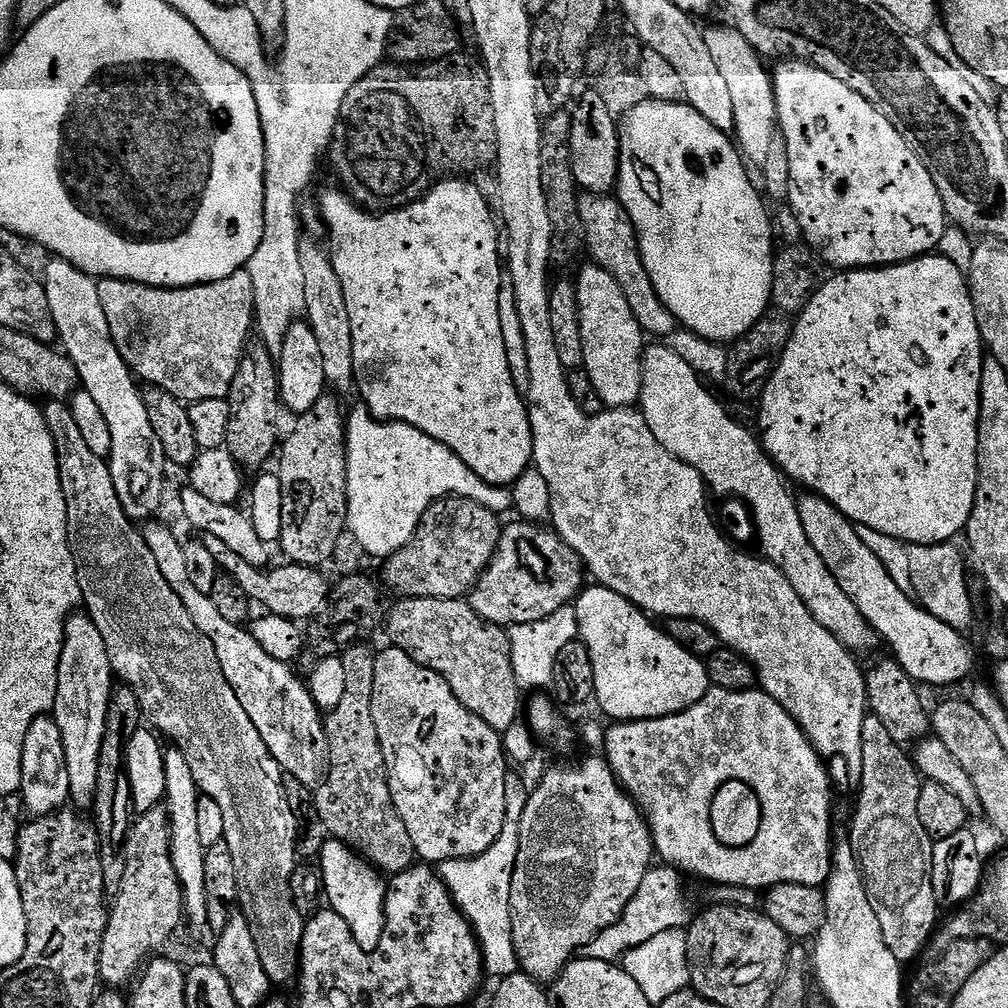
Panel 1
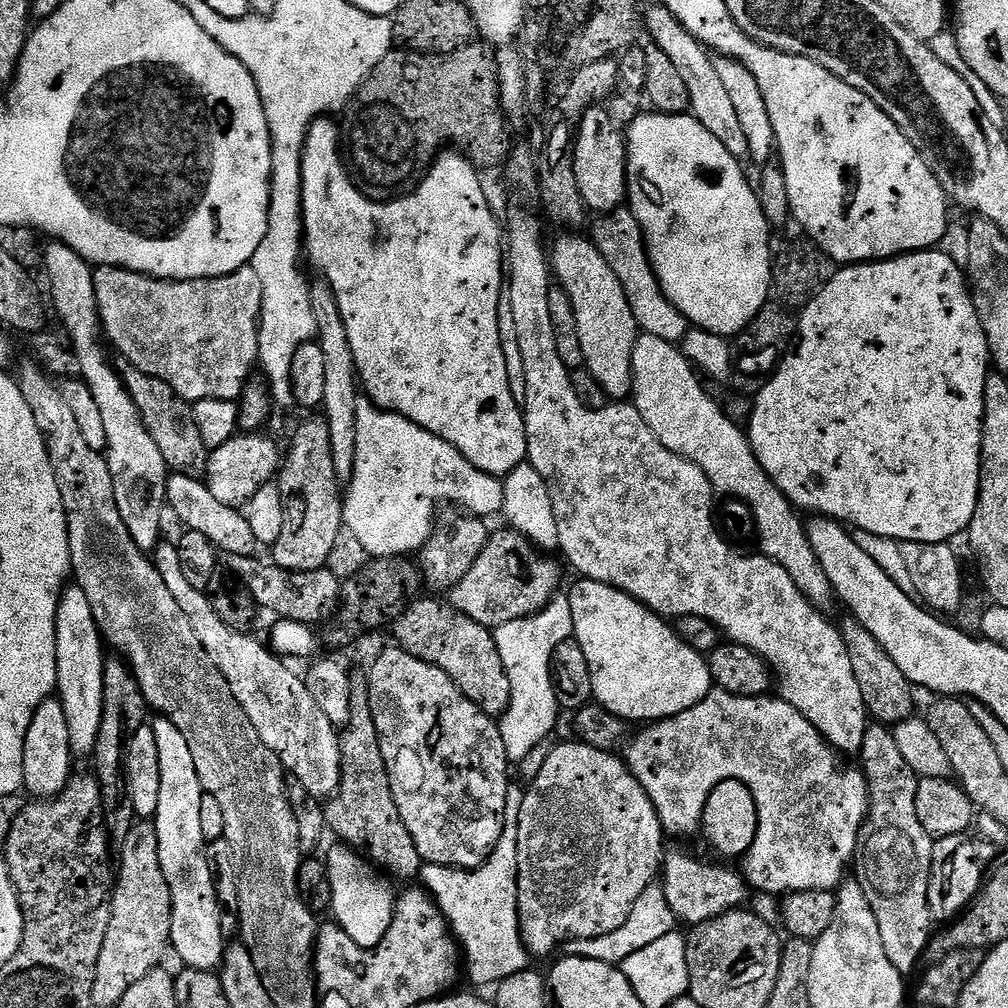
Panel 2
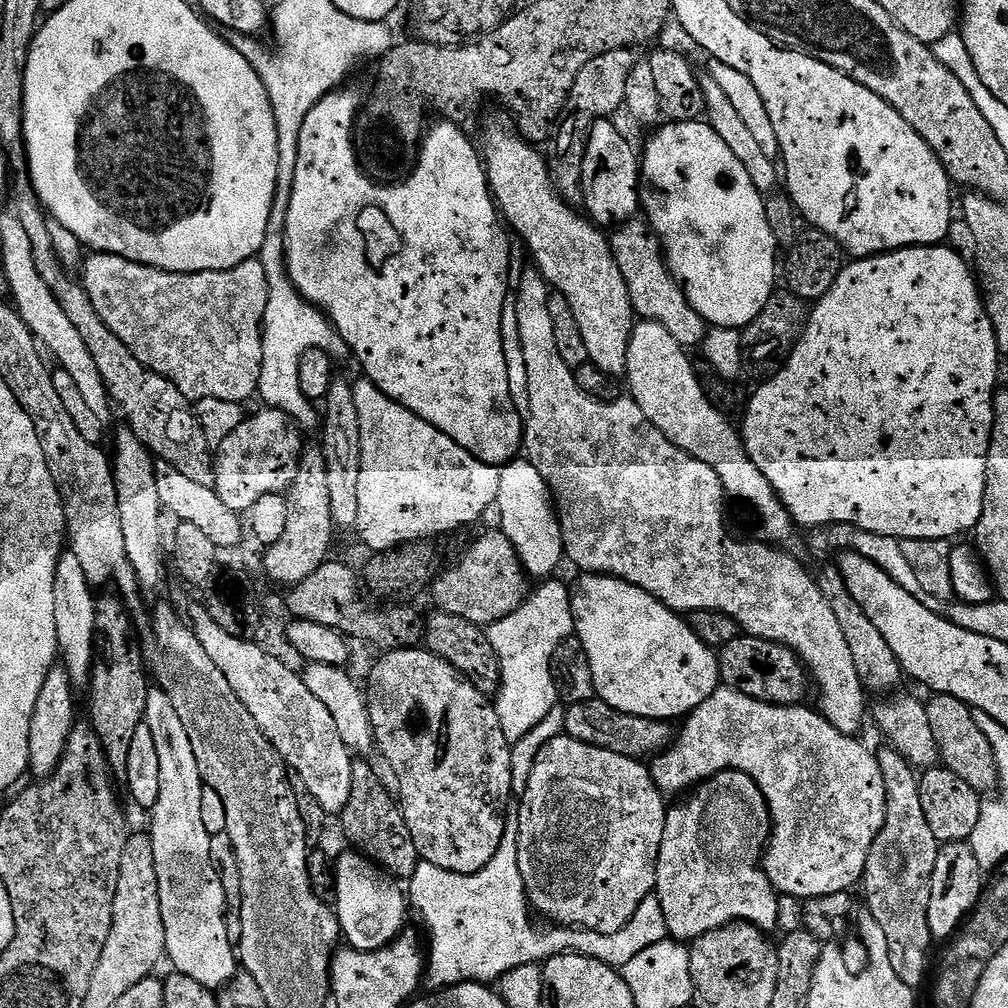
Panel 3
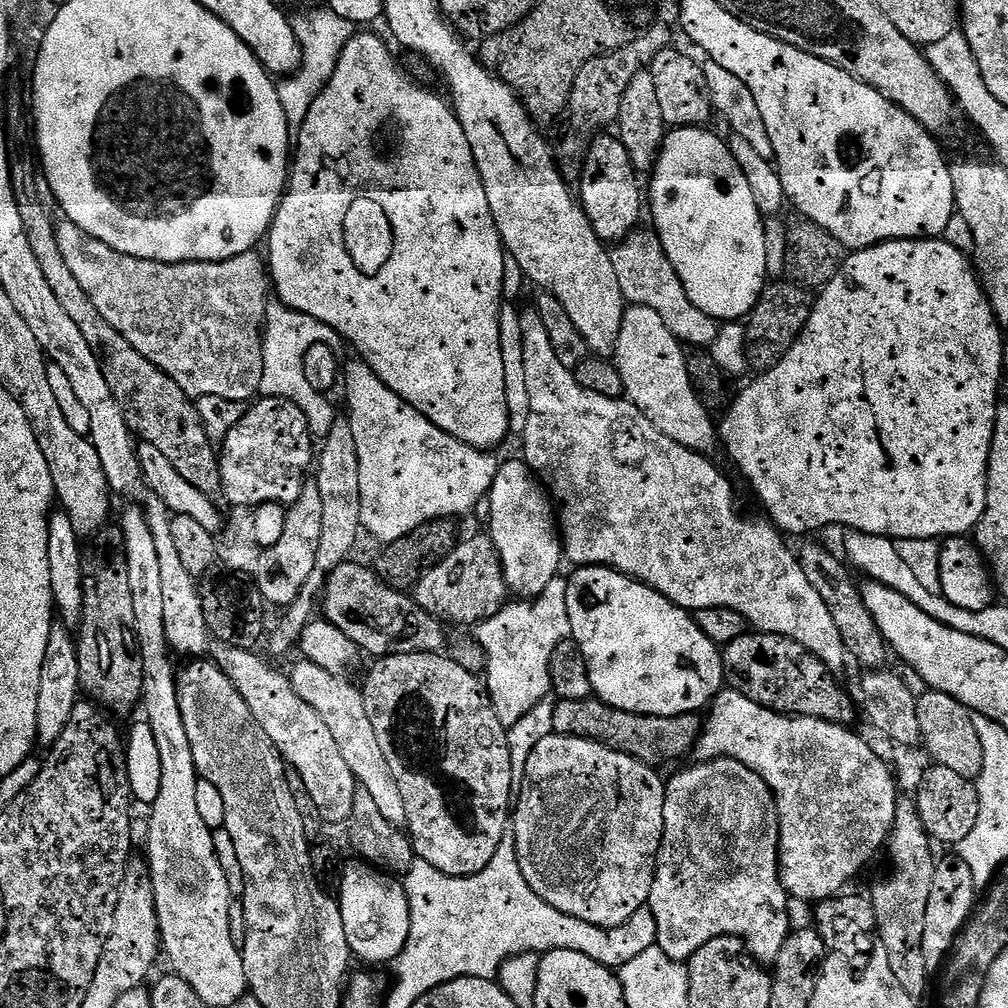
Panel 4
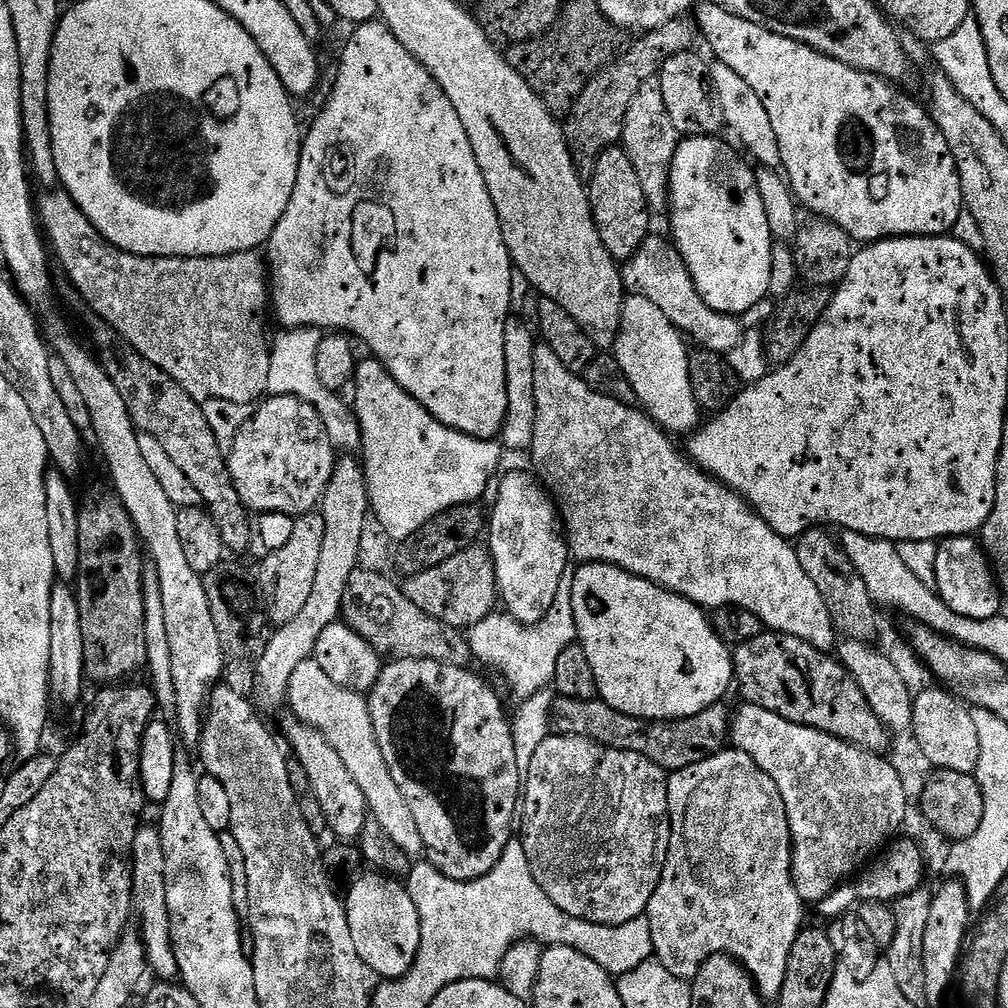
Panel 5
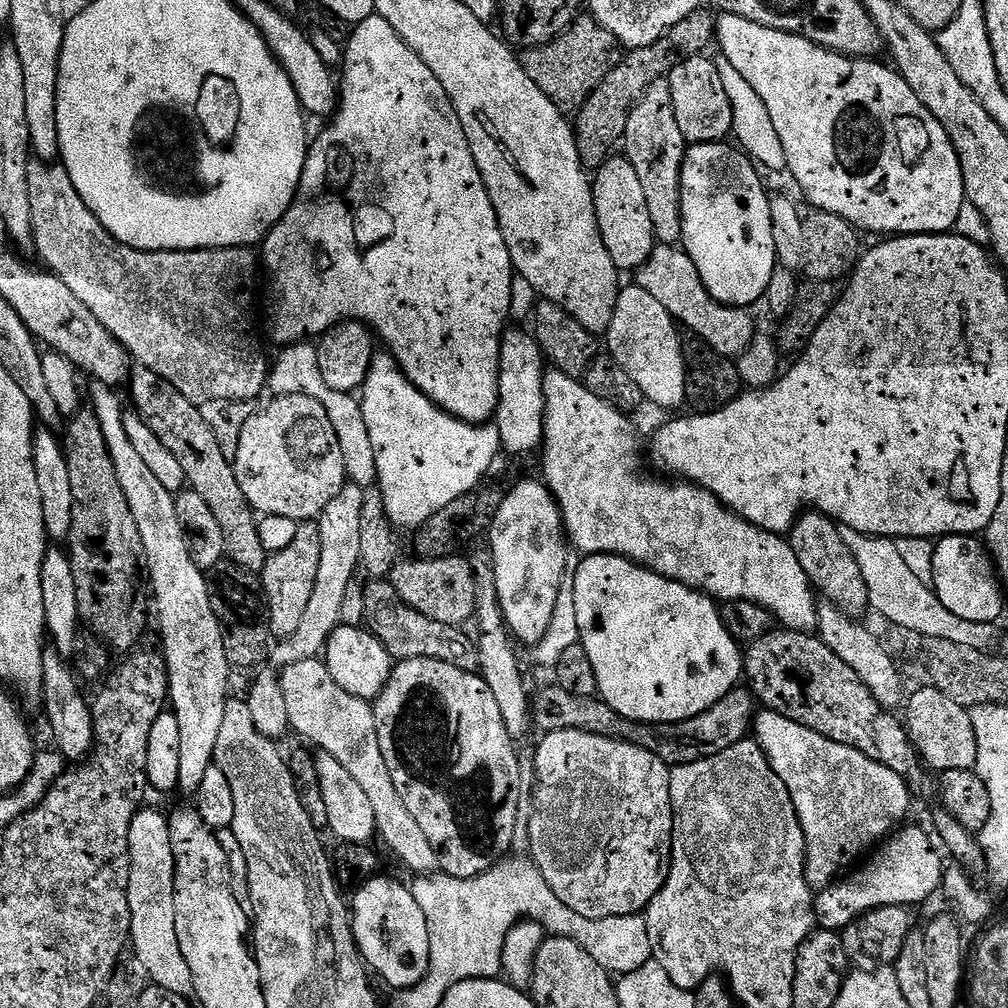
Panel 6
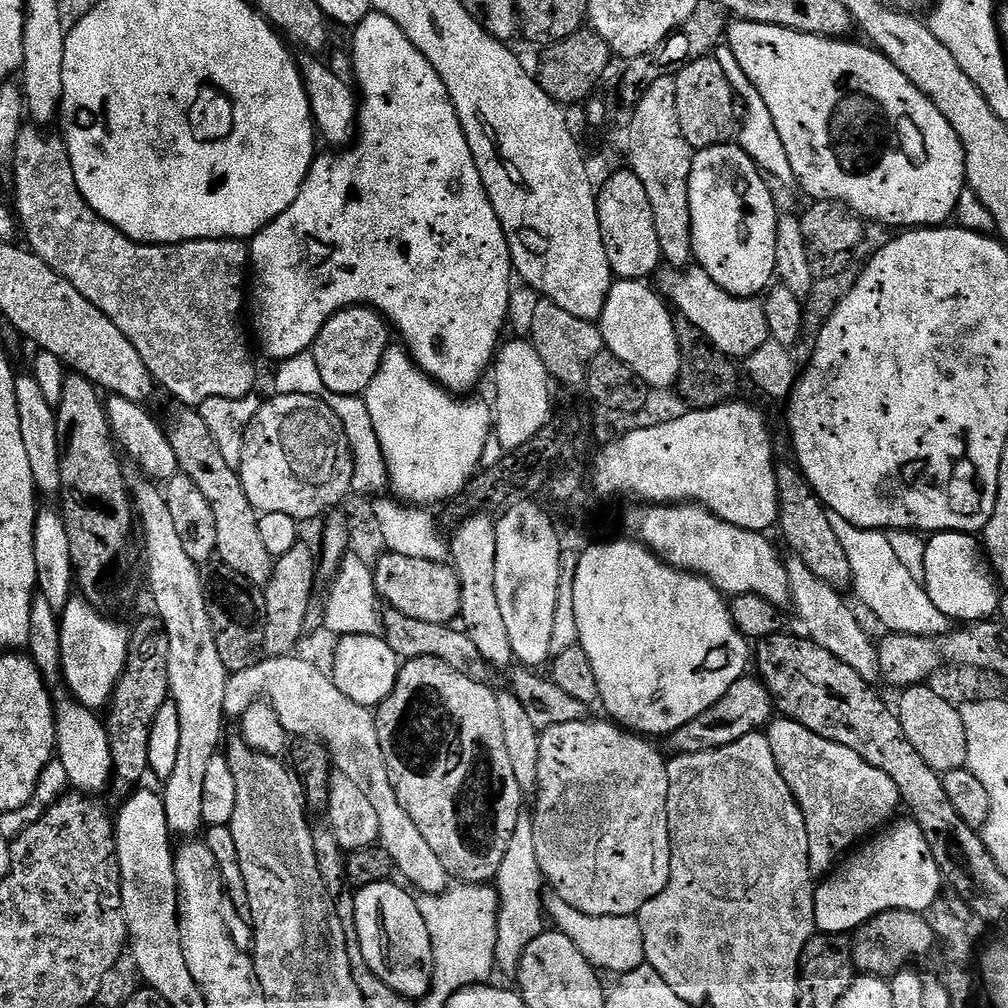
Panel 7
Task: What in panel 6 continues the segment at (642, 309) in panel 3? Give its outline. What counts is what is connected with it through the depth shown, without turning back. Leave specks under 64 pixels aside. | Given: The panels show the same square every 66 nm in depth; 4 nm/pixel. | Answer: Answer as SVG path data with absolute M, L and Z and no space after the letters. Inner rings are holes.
M657 243L643 265L634 272L635 287L646 290L657 302L662 302L677 325L692 331L693 337L710 345L720 356L739 357L746 346L758 335L758 328L752 321L748 308L732 308L728 304L719 304L706 290L698 274L698 266L688 257L683 247Z

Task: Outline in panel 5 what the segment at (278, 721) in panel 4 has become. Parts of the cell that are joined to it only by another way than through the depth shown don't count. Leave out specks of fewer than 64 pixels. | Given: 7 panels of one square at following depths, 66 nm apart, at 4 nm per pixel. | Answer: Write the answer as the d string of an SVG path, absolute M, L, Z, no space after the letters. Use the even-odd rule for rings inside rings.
M289 719L287 747L294 751L294 759L301 764L310 778L312 793L318 798L322 810L328 819L328 828L336 831L341 841L356 842L364 834L364 826L369 823L368 803L358 788L358 782L350 778L350 770L346 770L346 762L338 758L338 750L326 742L326 738L316 728L303 724L299 720Z

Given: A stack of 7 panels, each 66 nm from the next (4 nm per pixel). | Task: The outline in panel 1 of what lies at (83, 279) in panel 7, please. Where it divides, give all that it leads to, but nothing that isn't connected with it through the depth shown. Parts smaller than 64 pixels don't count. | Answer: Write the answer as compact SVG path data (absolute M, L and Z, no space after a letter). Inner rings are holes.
M247 270L213 284L195 284L189 288L155 288L129 280L104 278L98 283L98 298L106 313L106 322L110 322L114 346L118 346L118 354L122 354L133 376L185 402L227 397L234 374L238 374L238 362L250 343L248 331L251 333L254 328L254 282L250 282Z

